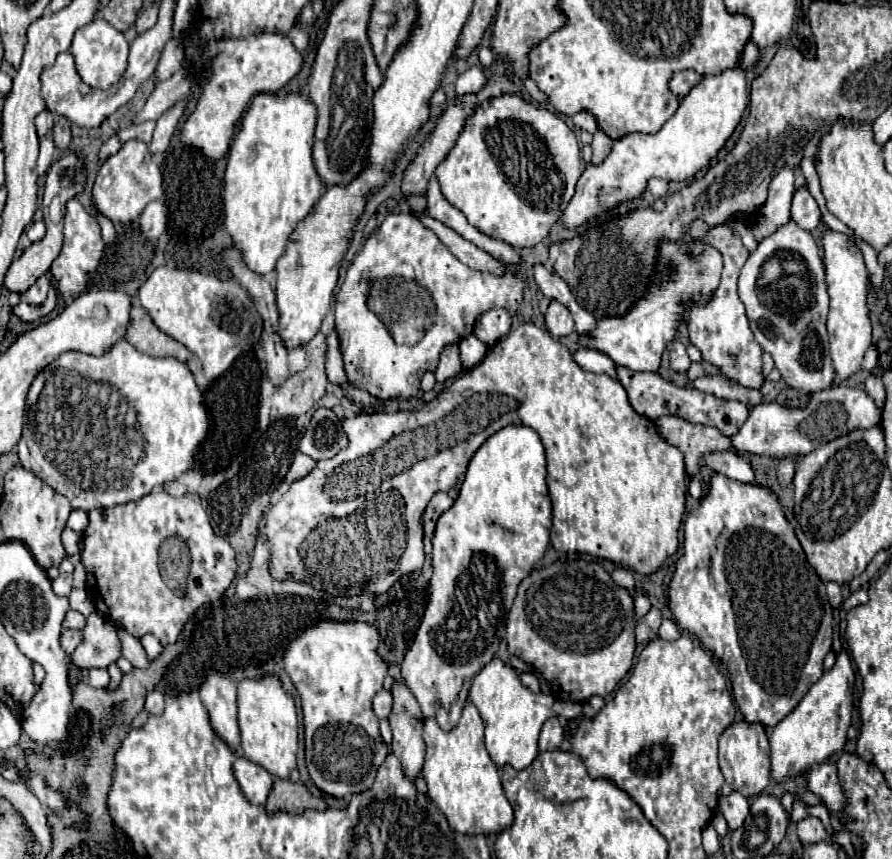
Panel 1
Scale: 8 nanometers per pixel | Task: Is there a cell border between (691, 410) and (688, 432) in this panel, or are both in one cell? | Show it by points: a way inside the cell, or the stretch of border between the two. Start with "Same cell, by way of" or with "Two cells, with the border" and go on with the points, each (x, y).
Two cells, with the border (655, 422), (662, 416), (682, 417), (689, 421), (689, 423), (705, 425), (705, 427), (715, 427), (726, 438), (730, 438)

